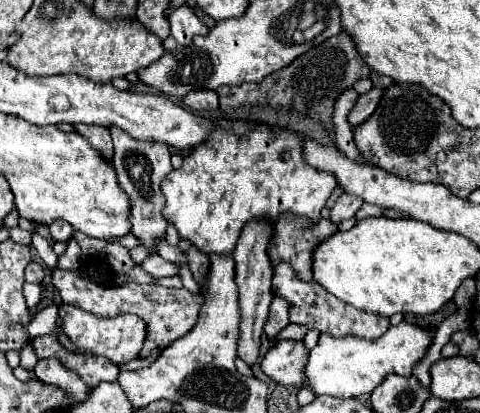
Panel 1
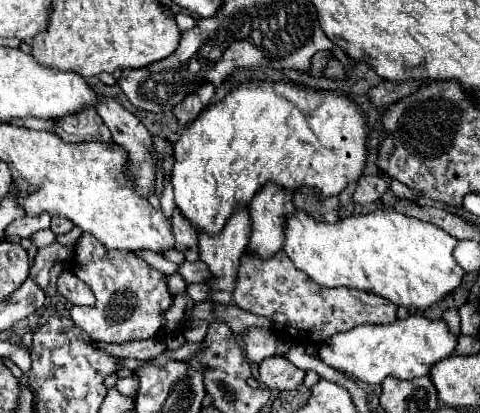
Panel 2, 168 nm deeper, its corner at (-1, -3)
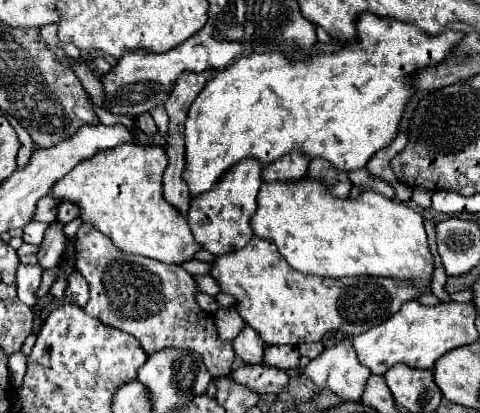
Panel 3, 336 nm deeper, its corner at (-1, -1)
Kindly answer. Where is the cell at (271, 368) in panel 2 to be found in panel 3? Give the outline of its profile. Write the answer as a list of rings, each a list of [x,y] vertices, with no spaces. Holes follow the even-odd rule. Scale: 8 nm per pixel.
[[[246,364],[244,368],[236,370],[234,372],[234,378],[252,388],[254,392],[272,392],[272,394],[278,394],[282,392],[288,382],[290,382],[290,376],[286,370],[280,370],[280,368],[270,368],[270,366],[254,366],[254,364]]]

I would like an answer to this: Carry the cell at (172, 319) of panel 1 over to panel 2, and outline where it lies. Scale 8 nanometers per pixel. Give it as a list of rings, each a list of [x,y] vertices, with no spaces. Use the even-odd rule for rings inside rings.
[[[68,270],[62,272],[58,278],[58,292],[64,298],[68,298],[72,304],[78,304],[78,306],[92,306],[94,304],[92,290],[82,280],[78,280],[78,276],[74,276]]]

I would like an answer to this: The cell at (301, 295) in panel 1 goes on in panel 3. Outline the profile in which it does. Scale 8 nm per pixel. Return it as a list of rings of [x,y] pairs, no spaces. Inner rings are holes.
[[[252,238],[242,250],[212,260],[210,276],[218,282],[220,292],[236,298],[238,314],[248,326],[260,332],[266,344],[298,346],[302,342],[320,342],[332,330],[362,334],[420,294],[410,284],[392,278],[358,276],[332,280],[302,274],[290,268],[282,254],[278,254],[278,248],[264,238]]]

